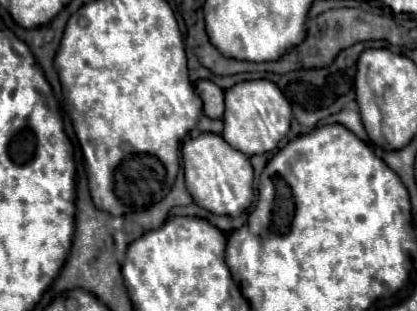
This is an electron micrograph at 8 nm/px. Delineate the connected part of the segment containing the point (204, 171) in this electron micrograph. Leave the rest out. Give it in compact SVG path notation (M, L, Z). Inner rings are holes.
M199 134L181 146L185 184L201 208L219 216L239 216L253 202L253 168L245 154L231 148L219 134Z

